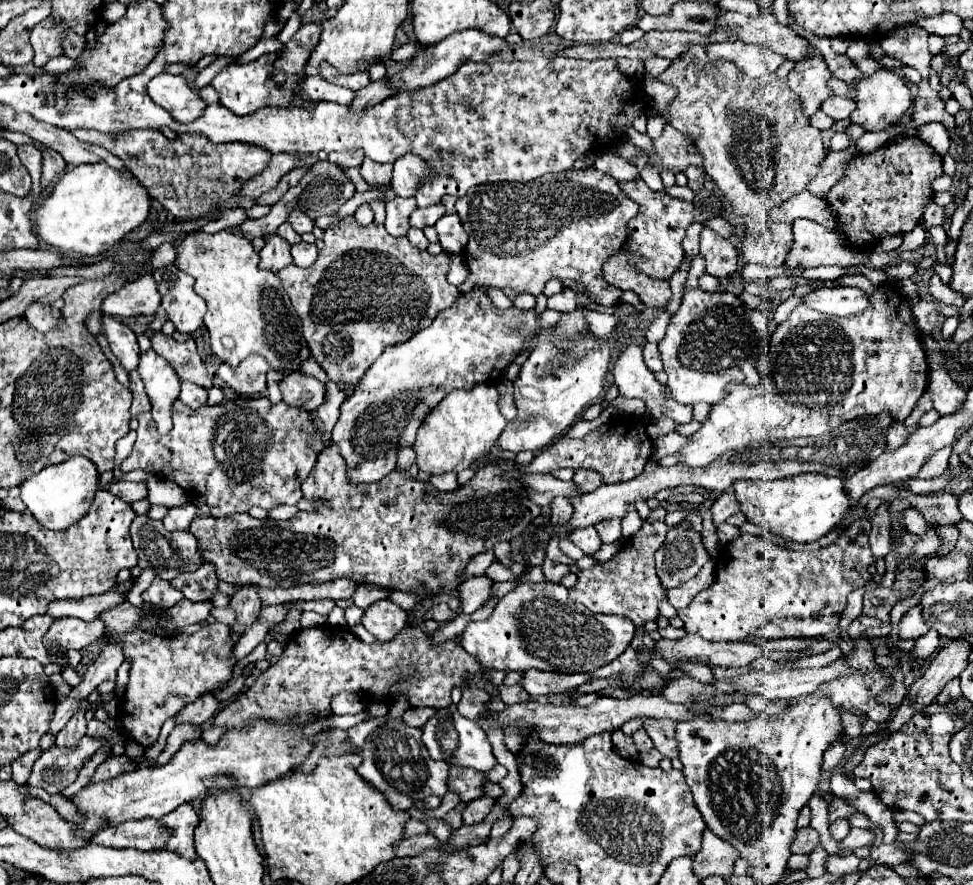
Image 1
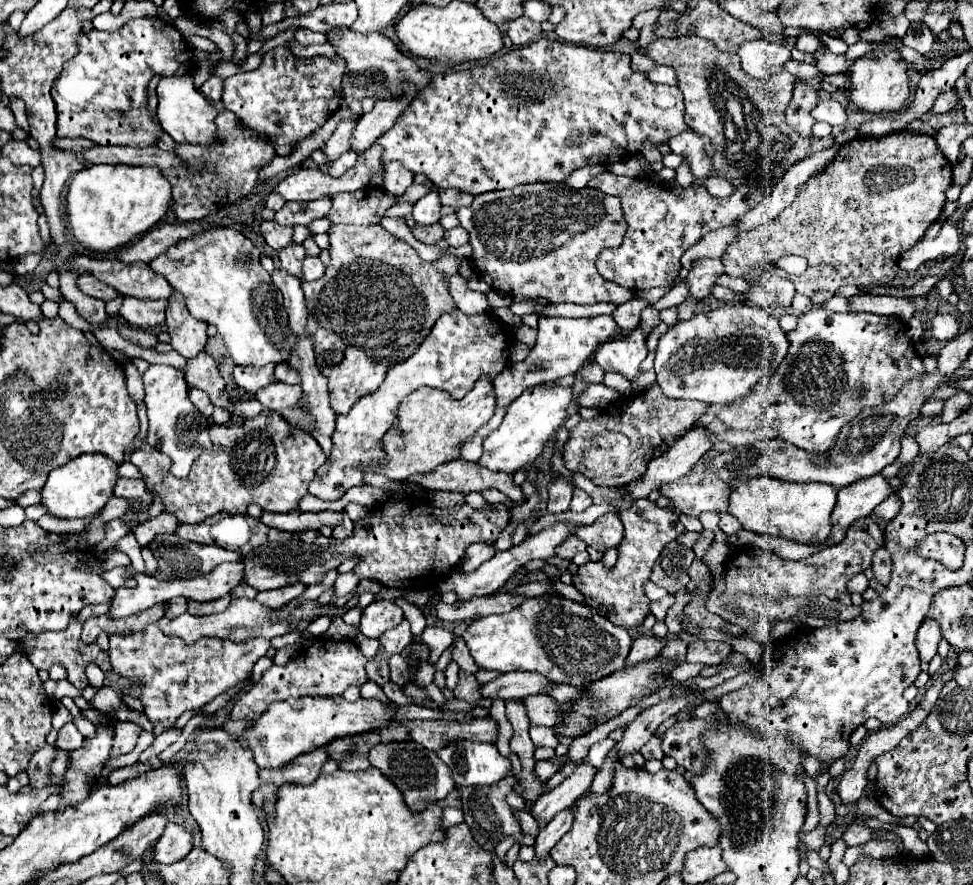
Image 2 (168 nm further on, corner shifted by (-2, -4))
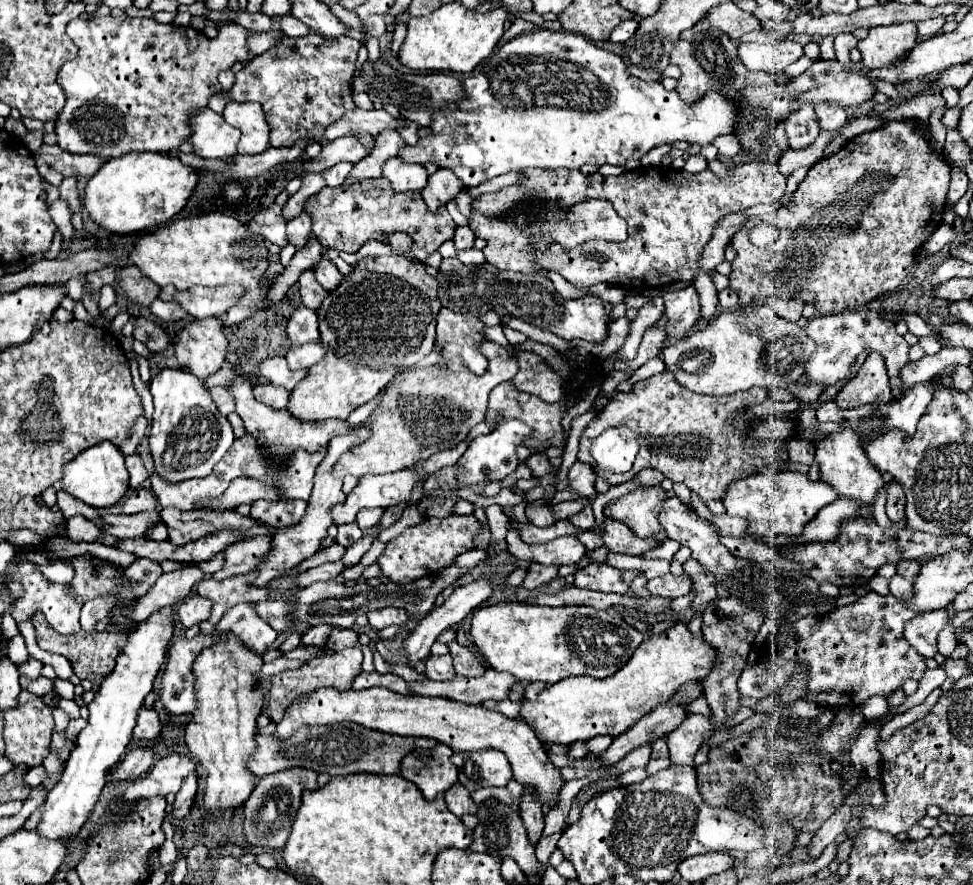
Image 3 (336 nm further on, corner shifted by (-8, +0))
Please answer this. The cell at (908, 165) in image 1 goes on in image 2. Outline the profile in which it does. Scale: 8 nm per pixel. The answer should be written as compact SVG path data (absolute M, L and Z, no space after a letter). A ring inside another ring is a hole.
M910 130L892 132L882 138L856 136L848 144L840 146L836 158L824 172L812 176L800 188L794 202L778 218L762 228L738 234L736 242L722 256L724 272L728 276L742 276L754 284L760 274L774 270L778 276L792 280L796 292L808 296L814 304L824 304L840 286L846 284L890 284L898 274L898 256L912 248L924 236L926 228L938 220L950 184L952 164L942 156L932 136ZM850 198L858 202L856 210L844 206L844 202ZM790 254L806 258L806 270L800 276L778 268L778 260Z

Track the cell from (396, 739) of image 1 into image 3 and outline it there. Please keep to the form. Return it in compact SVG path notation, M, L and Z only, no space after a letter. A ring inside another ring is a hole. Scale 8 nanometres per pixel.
M438 744L430 750L414 750L402 760L402 776L414 782L426 800L446 792L458 780L458 768L450 762L452 750Z

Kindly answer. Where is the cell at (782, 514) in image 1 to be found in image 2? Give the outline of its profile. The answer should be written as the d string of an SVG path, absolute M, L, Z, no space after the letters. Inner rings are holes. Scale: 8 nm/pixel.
M770 476L750 478L740 482L730 494L728 512L740 520L744 530L766 534L766 536L780 536L800 544L824 542L832 530L830 514L836 504L836 488L832 484L822 482L782 482Z

